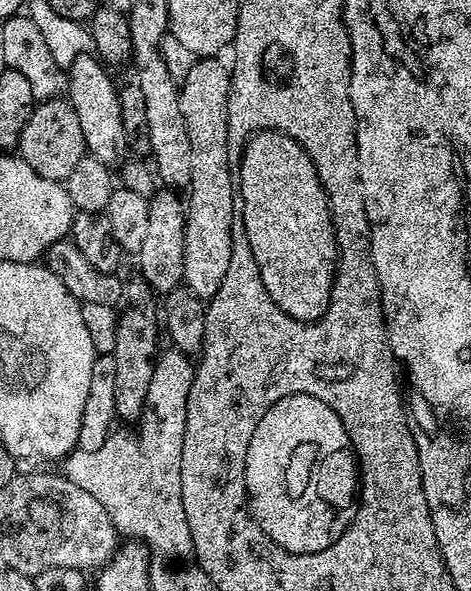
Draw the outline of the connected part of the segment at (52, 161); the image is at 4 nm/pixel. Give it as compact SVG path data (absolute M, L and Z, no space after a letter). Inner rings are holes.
M62 96L39 101L24 126L16 150L31 168L40 172L40 176L65 183L66 178L72 176L72 168L76 168L76 164L80 164L80 160L88 154L84 131L80 129L80 120L76 120L76 112L69 101Z

